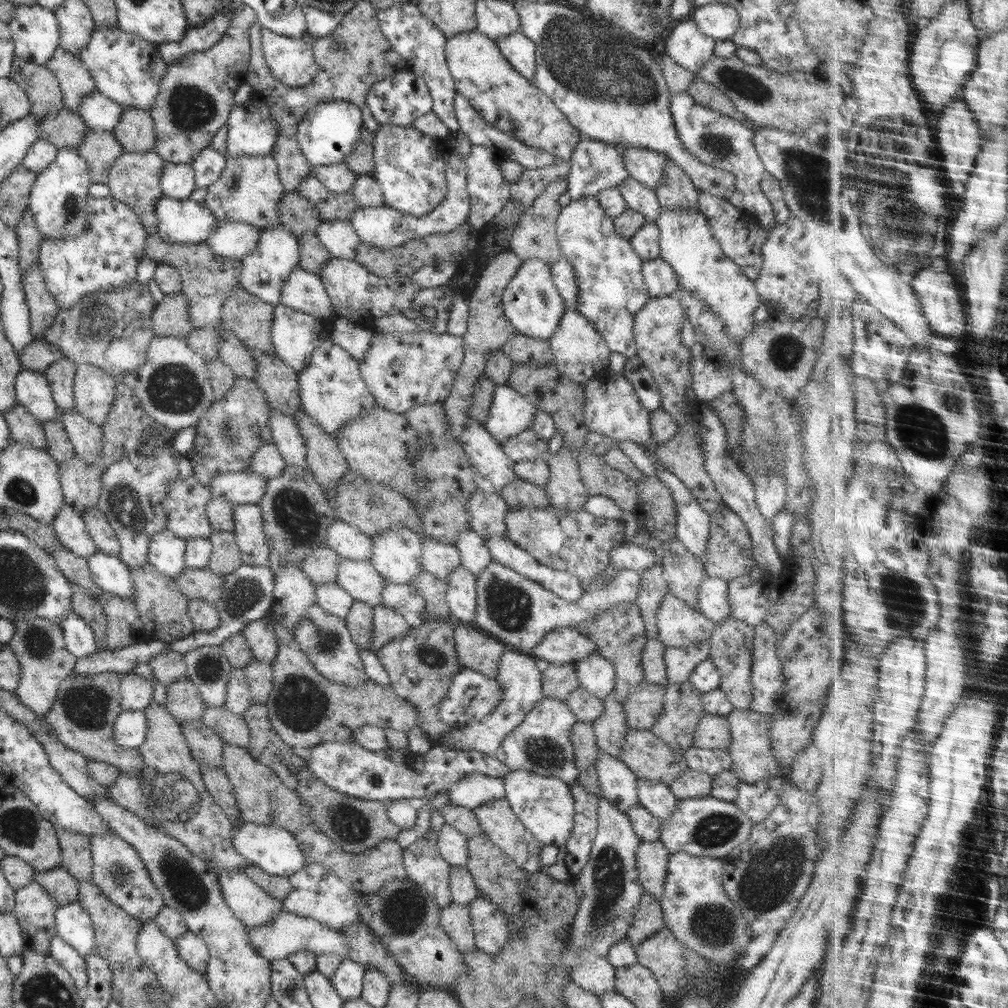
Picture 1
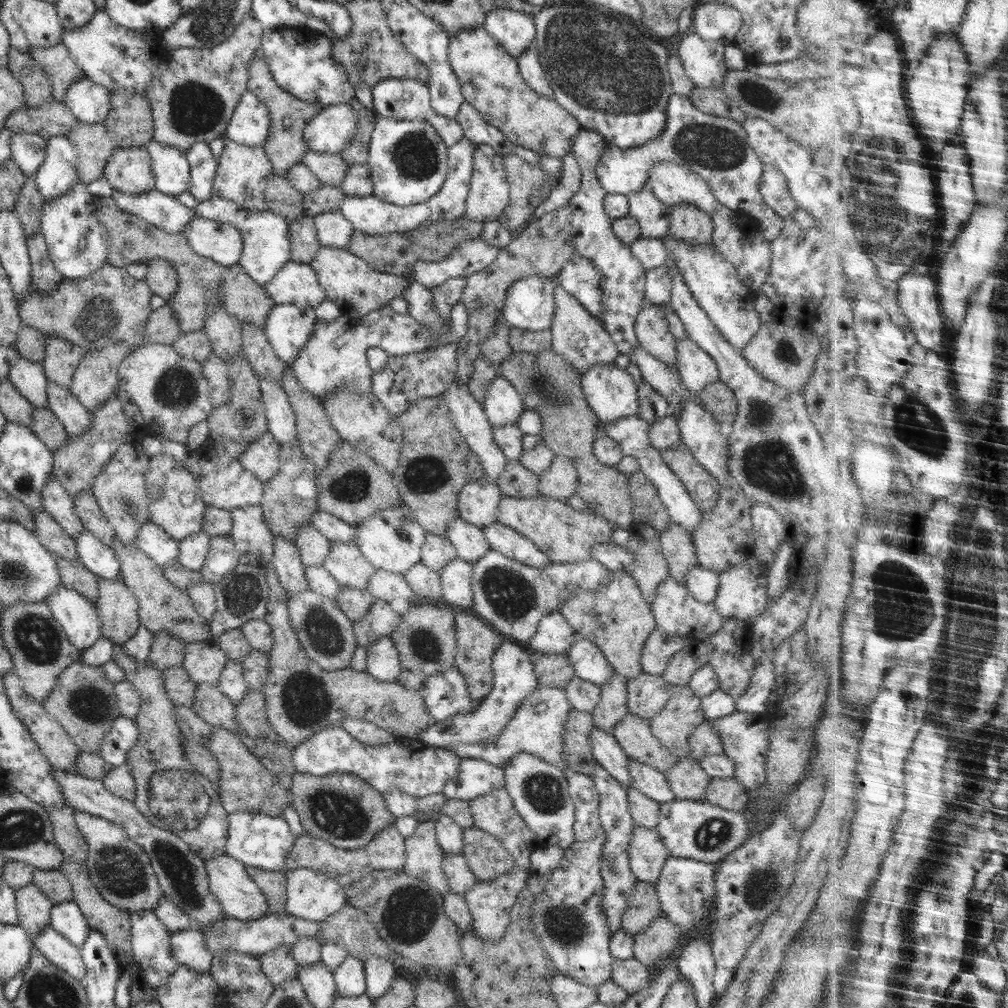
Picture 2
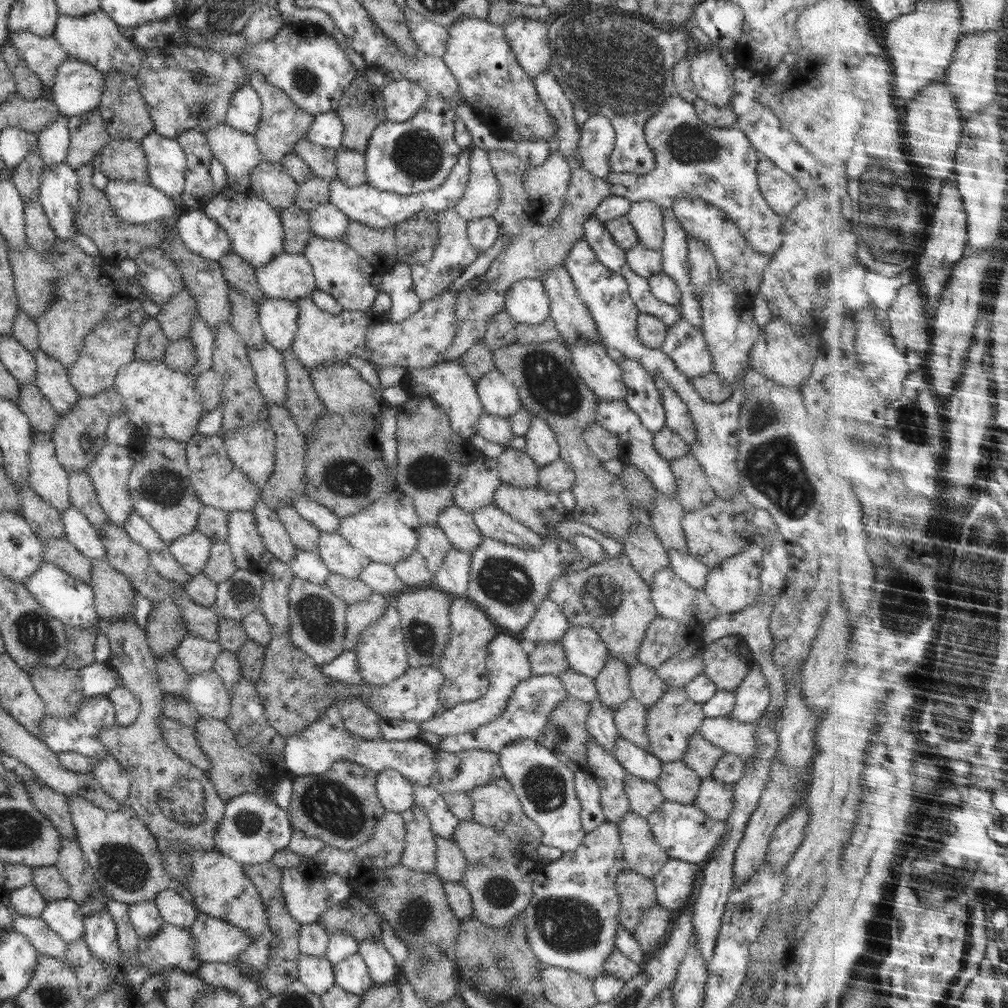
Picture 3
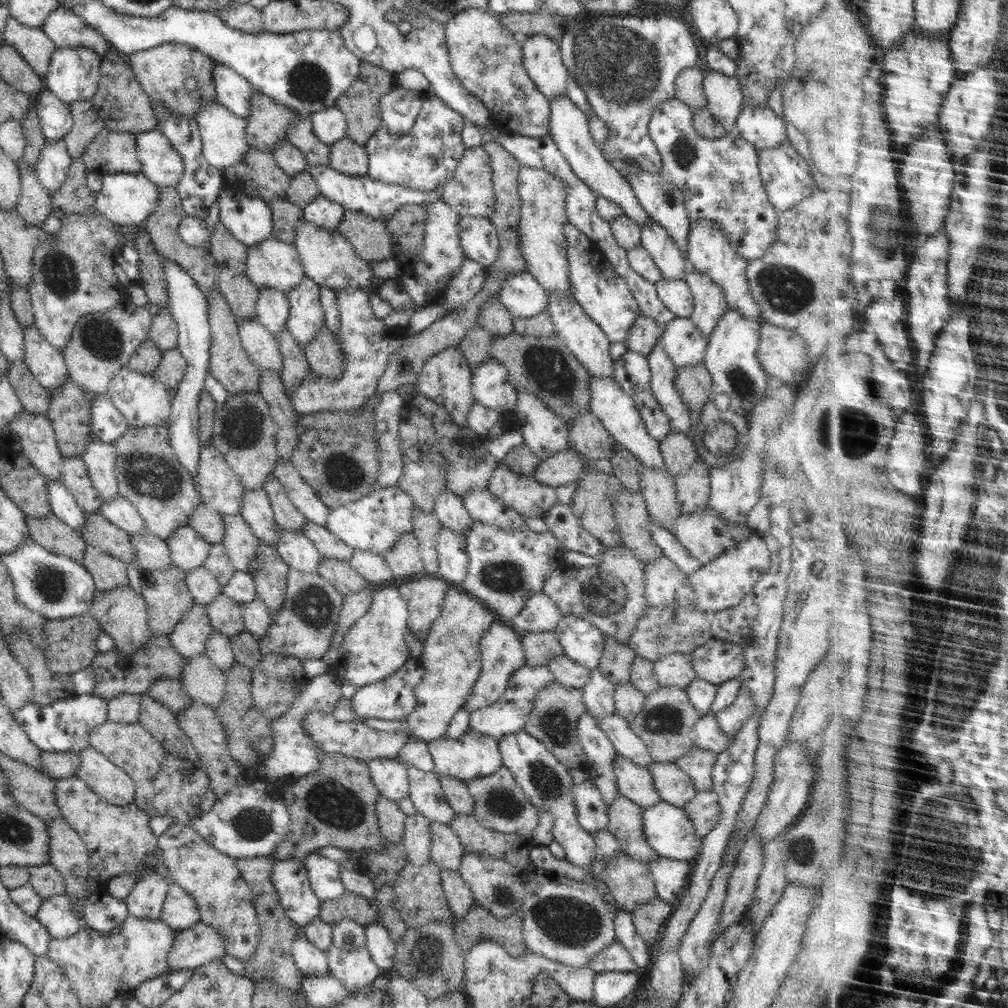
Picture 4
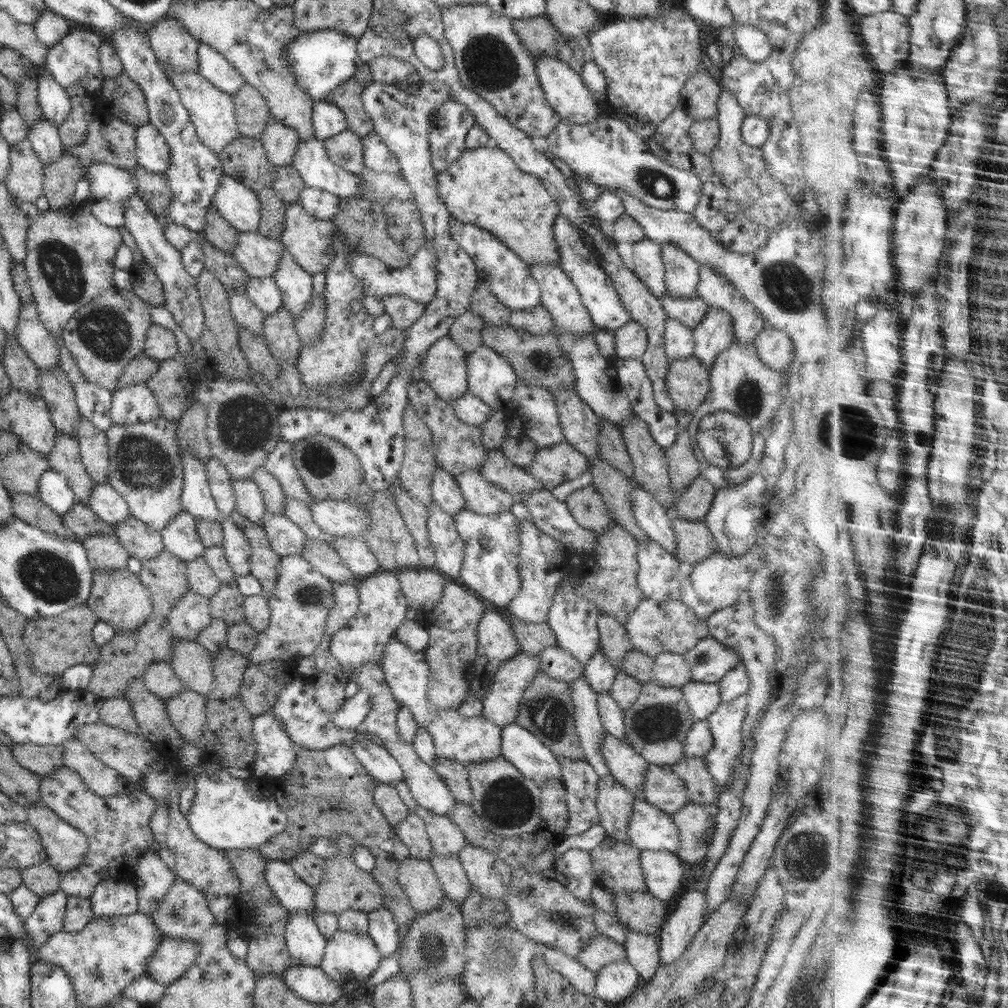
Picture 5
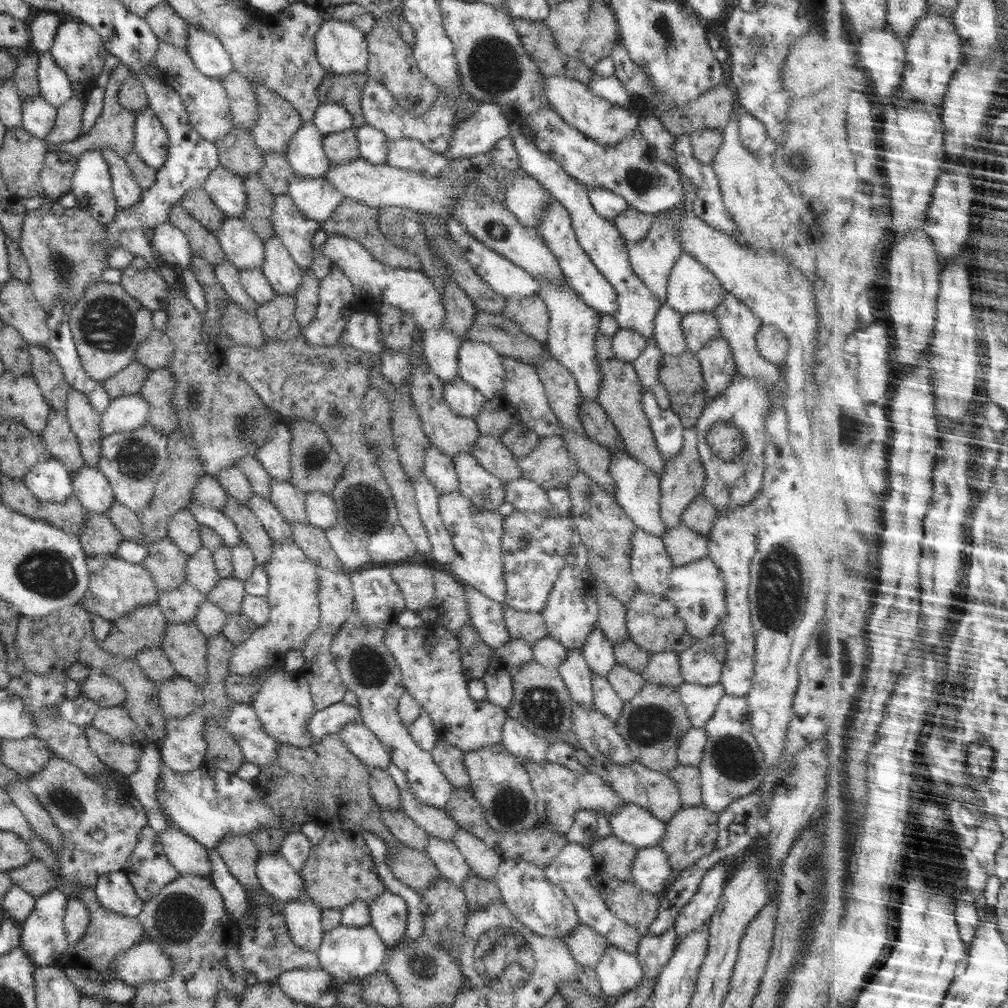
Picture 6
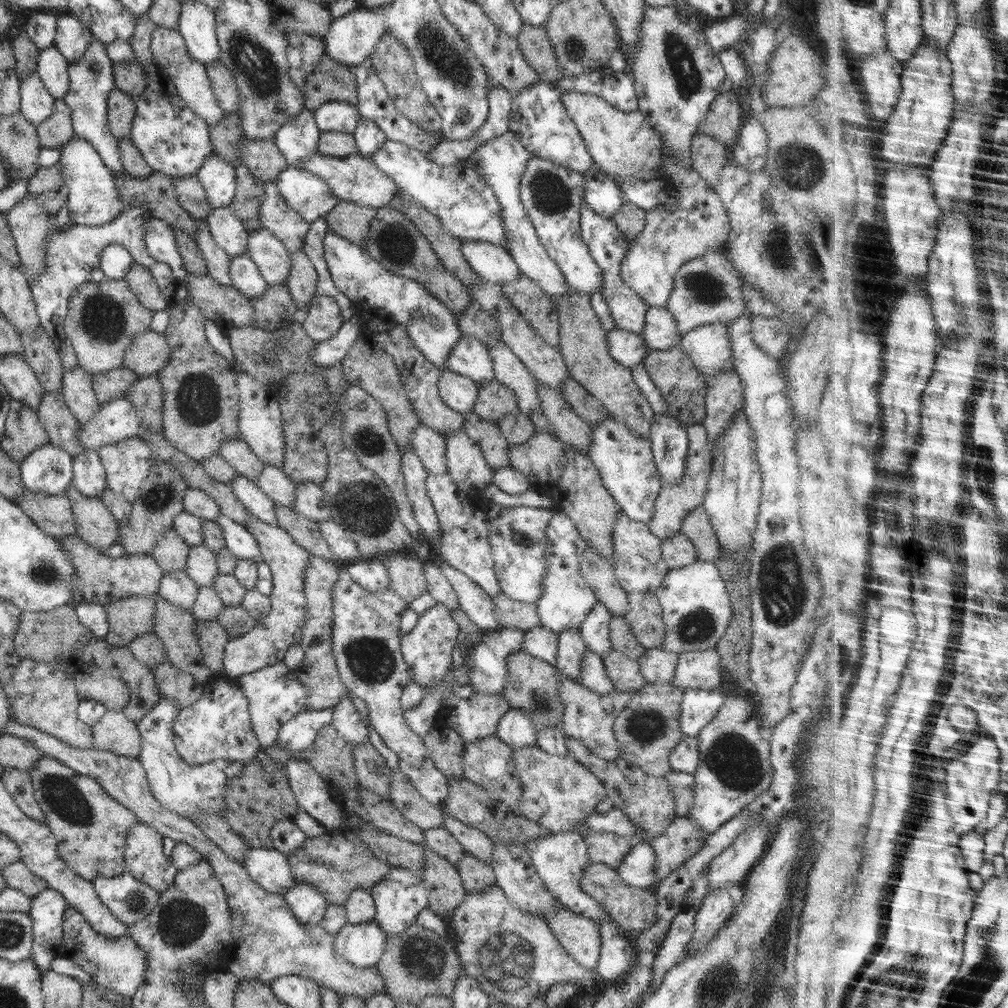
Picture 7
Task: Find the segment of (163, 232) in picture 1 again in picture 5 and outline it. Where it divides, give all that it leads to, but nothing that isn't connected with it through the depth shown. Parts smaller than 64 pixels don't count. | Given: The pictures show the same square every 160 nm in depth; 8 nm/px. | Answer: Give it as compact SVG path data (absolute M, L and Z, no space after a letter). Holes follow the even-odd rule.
M95 162L84 169L83 178L90 183L91 190L83 204L90 209L92 216L111 228L123 226L126 202L137 194L133 172L113 164Z

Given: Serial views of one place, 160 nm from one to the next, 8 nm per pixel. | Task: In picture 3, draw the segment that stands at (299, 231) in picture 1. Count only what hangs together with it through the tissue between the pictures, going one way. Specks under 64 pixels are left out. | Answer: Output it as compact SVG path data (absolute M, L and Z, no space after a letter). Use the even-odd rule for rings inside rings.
M262 160L252 171L250 193L280 211L295 205L299 184L281 163Z

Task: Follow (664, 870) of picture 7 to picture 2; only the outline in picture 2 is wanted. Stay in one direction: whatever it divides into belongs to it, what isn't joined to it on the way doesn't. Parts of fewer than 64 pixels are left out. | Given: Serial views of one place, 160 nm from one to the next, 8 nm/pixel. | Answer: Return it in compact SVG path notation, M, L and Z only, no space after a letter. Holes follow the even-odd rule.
M735 776L732 778L711 777L703 800L725 808L724 810L744 813L749 792Z

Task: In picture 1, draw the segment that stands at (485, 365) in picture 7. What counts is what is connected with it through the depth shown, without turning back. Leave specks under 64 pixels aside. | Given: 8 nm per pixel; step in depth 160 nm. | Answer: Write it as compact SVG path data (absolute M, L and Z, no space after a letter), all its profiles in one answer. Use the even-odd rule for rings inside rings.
M498 384L485 428L502 446L511 436L533 428L536 409L507 384Z

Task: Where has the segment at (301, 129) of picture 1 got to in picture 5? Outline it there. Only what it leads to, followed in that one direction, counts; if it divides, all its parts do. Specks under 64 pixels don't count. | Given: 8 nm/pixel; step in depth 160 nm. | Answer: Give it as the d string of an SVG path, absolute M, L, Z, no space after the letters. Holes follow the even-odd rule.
M326 100L313 104L312 122L315 138L324 141L347 129L345 114L335 104Z

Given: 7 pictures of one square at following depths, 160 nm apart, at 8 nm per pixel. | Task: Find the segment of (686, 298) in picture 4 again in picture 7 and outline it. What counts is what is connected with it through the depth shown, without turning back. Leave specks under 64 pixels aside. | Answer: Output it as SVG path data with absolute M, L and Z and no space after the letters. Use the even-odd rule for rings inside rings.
M704 323L693 329L684 334L678 346L705 374L706 382L724 371L734 371L727 327L720 323Z

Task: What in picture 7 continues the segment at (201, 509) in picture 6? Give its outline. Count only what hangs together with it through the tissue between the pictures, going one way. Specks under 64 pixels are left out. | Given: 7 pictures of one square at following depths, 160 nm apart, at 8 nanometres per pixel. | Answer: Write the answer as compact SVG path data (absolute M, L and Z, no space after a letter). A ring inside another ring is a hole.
M220 513L213 520L220 525L225 538L225 547L239 559L260 562L261 552L254 535L244 526Z

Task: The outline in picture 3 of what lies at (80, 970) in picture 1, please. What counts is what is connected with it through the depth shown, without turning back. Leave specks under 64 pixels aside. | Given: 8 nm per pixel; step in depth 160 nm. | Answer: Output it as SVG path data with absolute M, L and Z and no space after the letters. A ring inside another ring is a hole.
M17 914L11 928L24 935L40 955L64 961L67 954L67 943L60 939L40 917Z

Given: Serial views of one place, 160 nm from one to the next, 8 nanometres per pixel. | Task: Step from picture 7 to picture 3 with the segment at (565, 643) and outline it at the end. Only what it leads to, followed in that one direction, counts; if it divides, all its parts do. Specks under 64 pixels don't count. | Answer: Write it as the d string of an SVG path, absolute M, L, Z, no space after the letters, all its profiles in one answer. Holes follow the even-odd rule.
M592 736L586 744L588 752L589 773L596 778L599 788L601 807L607 823L620 825L622 817L628 813L629 800L624 792L624 781L627 772L618 763L614 755L606 753Z

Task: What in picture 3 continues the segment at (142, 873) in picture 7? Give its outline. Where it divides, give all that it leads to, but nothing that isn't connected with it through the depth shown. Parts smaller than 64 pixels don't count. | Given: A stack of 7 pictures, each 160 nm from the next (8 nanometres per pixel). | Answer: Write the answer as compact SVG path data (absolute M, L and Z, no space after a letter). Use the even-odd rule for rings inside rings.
M154 900L130 904L128 916L139 938L154 938L164 923Z

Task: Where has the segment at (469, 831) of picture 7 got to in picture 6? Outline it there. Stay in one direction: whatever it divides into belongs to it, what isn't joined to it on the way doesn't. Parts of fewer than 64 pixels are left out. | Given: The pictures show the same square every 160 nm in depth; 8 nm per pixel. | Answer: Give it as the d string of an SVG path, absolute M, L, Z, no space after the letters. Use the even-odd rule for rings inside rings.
M461 827L456 831L452 842L462 853L469 870L486 880L495 878L499 864L504 859L503 856L488 848L481 838Z

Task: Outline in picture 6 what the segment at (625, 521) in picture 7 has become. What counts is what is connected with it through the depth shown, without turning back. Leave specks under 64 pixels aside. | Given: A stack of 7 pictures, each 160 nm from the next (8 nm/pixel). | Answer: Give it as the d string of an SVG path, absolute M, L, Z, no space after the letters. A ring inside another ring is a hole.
M635 527L631 538L631 573L638 590L654 596L665 596L673 562L661 537Z

